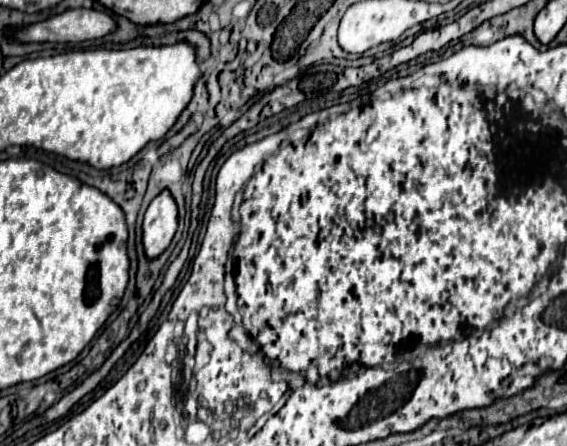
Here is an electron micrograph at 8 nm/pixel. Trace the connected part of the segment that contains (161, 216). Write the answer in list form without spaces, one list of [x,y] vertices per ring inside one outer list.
[[[165,190],[149,204],[145,212],[143,250],[147,260],[155,260],[171,244],[175,230],[177,230],[177,204]]]

